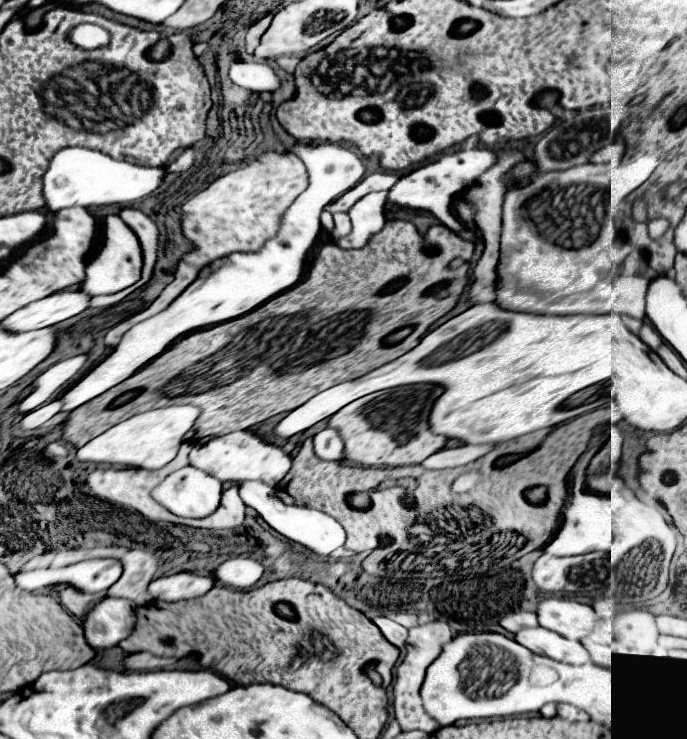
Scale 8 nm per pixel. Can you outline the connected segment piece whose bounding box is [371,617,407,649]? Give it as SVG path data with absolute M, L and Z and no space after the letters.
M375 617L375 619L371 619L371 621L373 621L375 625L379 625L381 635L387 635L387 641L389 641L391 645L403 649L403 643L405 643L405 639L407 639L407 629L405 629L403 625L395 623L395 621L387 619L387 617Z

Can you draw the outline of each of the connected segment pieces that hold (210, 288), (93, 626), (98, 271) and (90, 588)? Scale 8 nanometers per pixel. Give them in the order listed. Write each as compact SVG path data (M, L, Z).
M307 187L307 191L301 193L295 199L295 203L287 209L281 221L279 235L269 239L261 251L233 253L229 257L219 259L217 271L207 273L207 269L203 269L197 275L195 283L191 283L191 287L187 287L183 295L179 295L175 303L171 303L171 307L159 311L157 315L141 323L135 323L129 331L125 331L119 345L99 365L95 365L87 375L83 375L73 387L69 387L59 397L59 401L63 403L61 411L73 411L89 399L129 379L133 373L137 373L143 365L161 355L173 341L177 341L185 333L241 317L259 307L261 303L265 303L267 299L299 283L305 267L305 255L313 247L322 229L320 215L325 206L323 191L319 191L319 187Z
M105 597L85 617L85 641L93 649L111 649L127 639L135 627L133 603L127 599Z
M109 215L105 219L105 243L99 255L87 265L87 275L83 279L83 293L85 295L109 295L117 293L129 285L133 285L141 277L141 245L139 239L131 233L129 227L121 221L119 215Z
M89 559L43 573L43 587L71 585L81 593L97 593L107 591L121 577L121 563L115 559Z

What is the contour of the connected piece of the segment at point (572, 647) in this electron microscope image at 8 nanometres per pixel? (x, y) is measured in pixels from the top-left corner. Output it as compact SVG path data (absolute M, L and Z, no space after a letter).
M543 627L521 629L513 635L513 639L529 651L535 651L537 655L547 655L555 661L563 661L569 665L583 665L589 661L589 653L579 641L569 641L561 635L555 635L555 631Z

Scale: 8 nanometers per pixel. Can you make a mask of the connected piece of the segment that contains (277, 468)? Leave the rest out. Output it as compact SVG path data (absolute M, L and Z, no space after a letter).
M249 429L233 431L227 435L215 437L201 447L193 447L193 451L189 453L189 463L213 475L221 483L241 483L251 479L251 481L263 481L267 485L277 485L291 469L291 457L283 453L281 447L273 443L265 443L259 435L251 433Z

